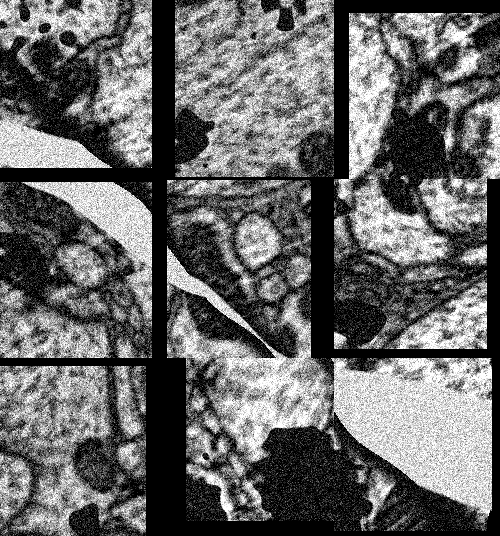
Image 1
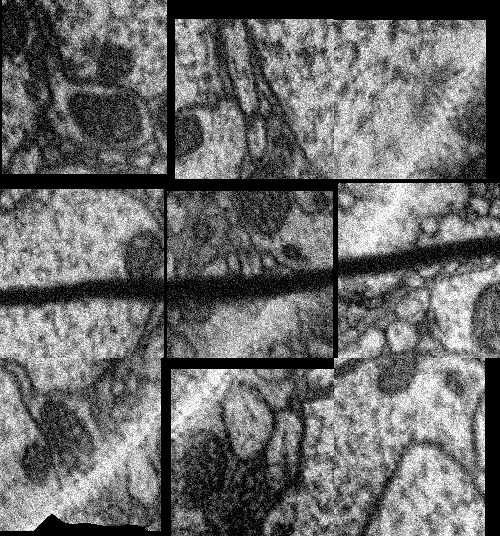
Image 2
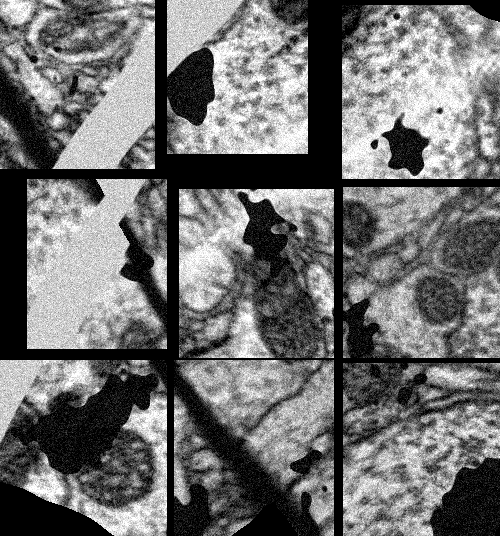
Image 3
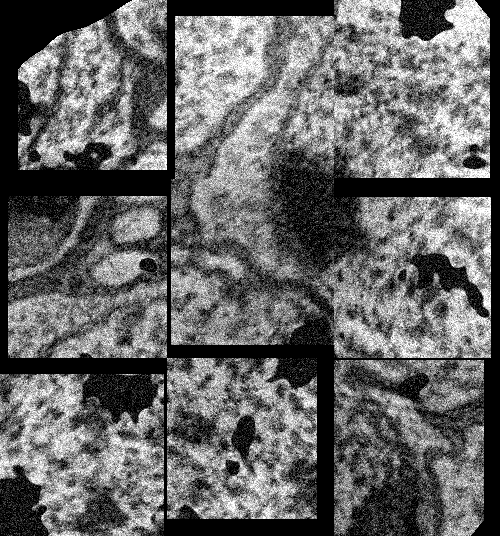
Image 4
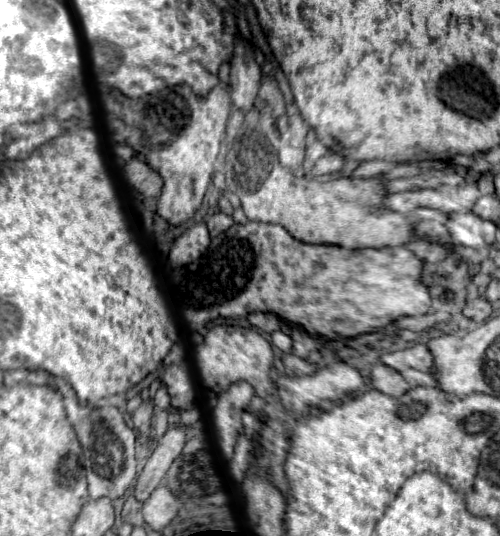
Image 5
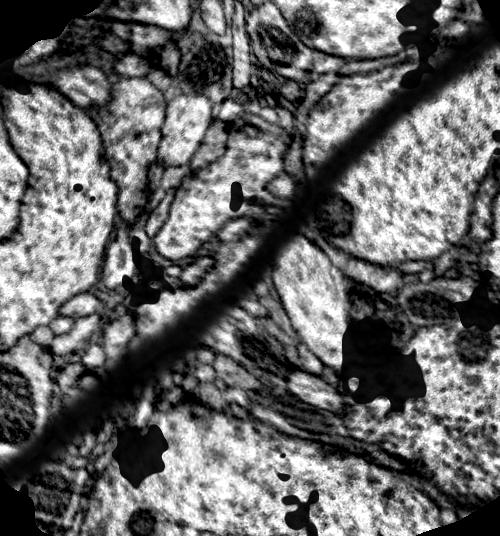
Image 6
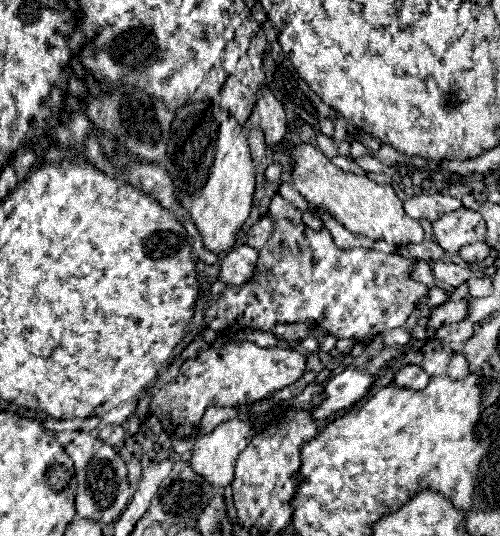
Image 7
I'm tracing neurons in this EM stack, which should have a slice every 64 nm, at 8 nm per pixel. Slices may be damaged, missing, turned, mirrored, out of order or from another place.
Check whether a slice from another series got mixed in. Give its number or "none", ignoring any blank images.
4

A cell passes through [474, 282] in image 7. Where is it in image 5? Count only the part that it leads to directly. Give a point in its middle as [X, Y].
[496, 291]

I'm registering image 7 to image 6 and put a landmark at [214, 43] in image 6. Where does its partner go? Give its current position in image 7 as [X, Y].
[167, 511]

